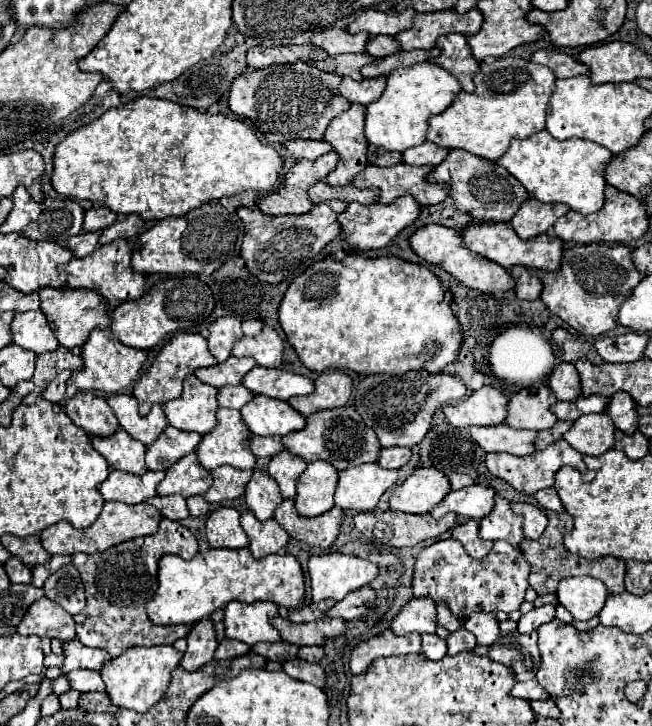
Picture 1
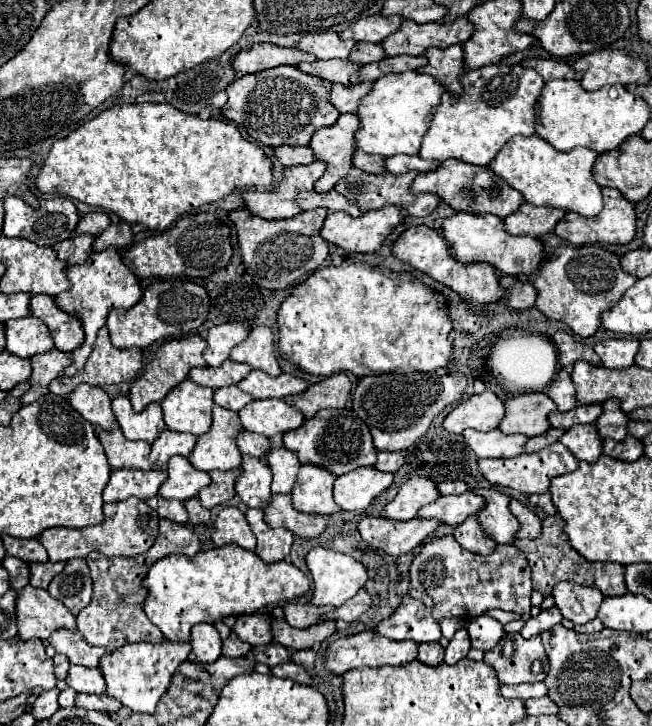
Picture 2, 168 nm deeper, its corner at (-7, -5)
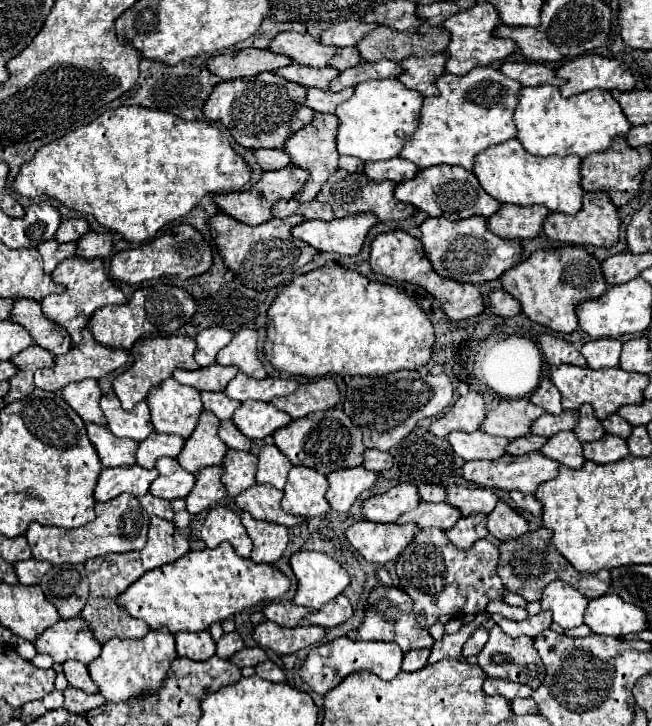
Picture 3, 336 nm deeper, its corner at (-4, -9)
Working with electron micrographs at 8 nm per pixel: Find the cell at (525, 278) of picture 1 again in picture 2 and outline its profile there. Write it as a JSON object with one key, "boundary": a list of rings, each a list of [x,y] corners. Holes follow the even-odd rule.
{"boundary":[[[501,276],[501,286],[507,290],[507,298],[509,304],[517,310],[525,310],[531,308],[537,300],[537,290],[535,286],[531,286],[529,282],[521,282],[517,276]]]}

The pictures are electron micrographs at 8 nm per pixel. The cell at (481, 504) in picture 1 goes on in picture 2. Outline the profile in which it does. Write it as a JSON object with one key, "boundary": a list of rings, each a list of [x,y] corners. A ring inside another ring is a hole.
{"boundary":[[[467,490],[459,496],[441,496],[433,504],[427,504],[423,510],[419,510],[419,516],[421,518],[437,518],[443,524],[457,526],[465,518],[479,514],[483,508],[485,508],[485,498]]]}

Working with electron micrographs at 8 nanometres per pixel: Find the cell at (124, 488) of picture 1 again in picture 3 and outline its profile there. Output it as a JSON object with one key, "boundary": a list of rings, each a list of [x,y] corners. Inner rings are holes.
{"boundary":[[[138,464],[104,468],[94,490],[94,498],[100,502],[106,502],[120,496],[122,492],[128,492],[132,496],[144,496],[156,476],[158,476],[156,468],[148,470]]]}

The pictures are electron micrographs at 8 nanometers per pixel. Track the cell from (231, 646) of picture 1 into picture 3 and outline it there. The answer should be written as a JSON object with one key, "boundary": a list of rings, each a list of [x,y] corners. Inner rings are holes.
{"boundary":[[[230,632],[230,634],[224,634],[218,642],[216,642],[216,656],[218,658],[230,658],[232,654],[236,654],[238,650],[244,648],[244,642],[242,638],[238,636],[238,632]]]}

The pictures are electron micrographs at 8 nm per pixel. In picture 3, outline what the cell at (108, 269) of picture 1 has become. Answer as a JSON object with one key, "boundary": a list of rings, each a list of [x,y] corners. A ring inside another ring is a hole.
{"boundary":[[[74,256],[74,258],[62,260],[50,276],[56,284],[66,286],[66,292],[46,296],[40,302],[40,306],[42,306],[42,312],[48,320],[52,320],[52,322],[56,322],[56,324],[60,324],[62,328],[68,330],[72,342],[80,342],[80,332],[88,324],[94,310],[98,310],[102,306],[114,306],[114,304],[126,302],[126,296],[122,294],[122,290],[118,286],[114,286],[110,276],[104,272],[104,264],[102,264],[100,258],[84,260],[84,258]]]}

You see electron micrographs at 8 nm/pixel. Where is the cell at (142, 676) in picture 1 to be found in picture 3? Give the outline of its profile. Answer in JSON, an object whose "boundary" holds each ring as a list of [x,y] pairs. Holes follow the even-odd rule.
{"boundary":[[[164,628],[150,630],[142,638],[110,638],[106,644],[102,644],[100,656],[88,664],[88,674],[98,684],[100,694],[110,702],[152,694],[160,688],[164,674],[178,656],[174,644],[174,636]]]}

